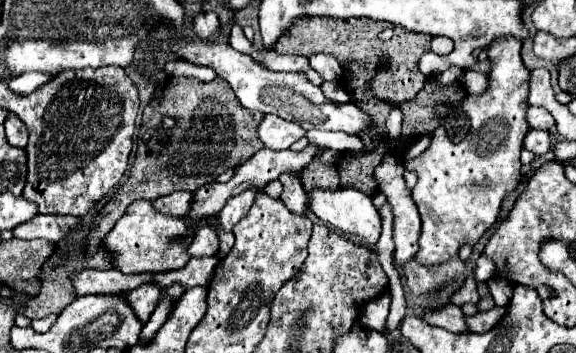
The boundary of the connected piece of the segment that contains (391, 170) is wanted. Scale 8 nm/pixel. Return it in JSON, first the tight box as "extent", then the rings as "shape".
{"extent":[374,156,420,264],"shape":[[[386,156],[384,162],[376,168],[374,176],[378,180],[380,190],[386,194],[388,202],[394,210],[394,258],[398,264],[408,262],[418,252],[418,236],[420,236],[420,214],[412,200],[410,190],[404,184],[402,178],[404,166],[392,156]]]}

